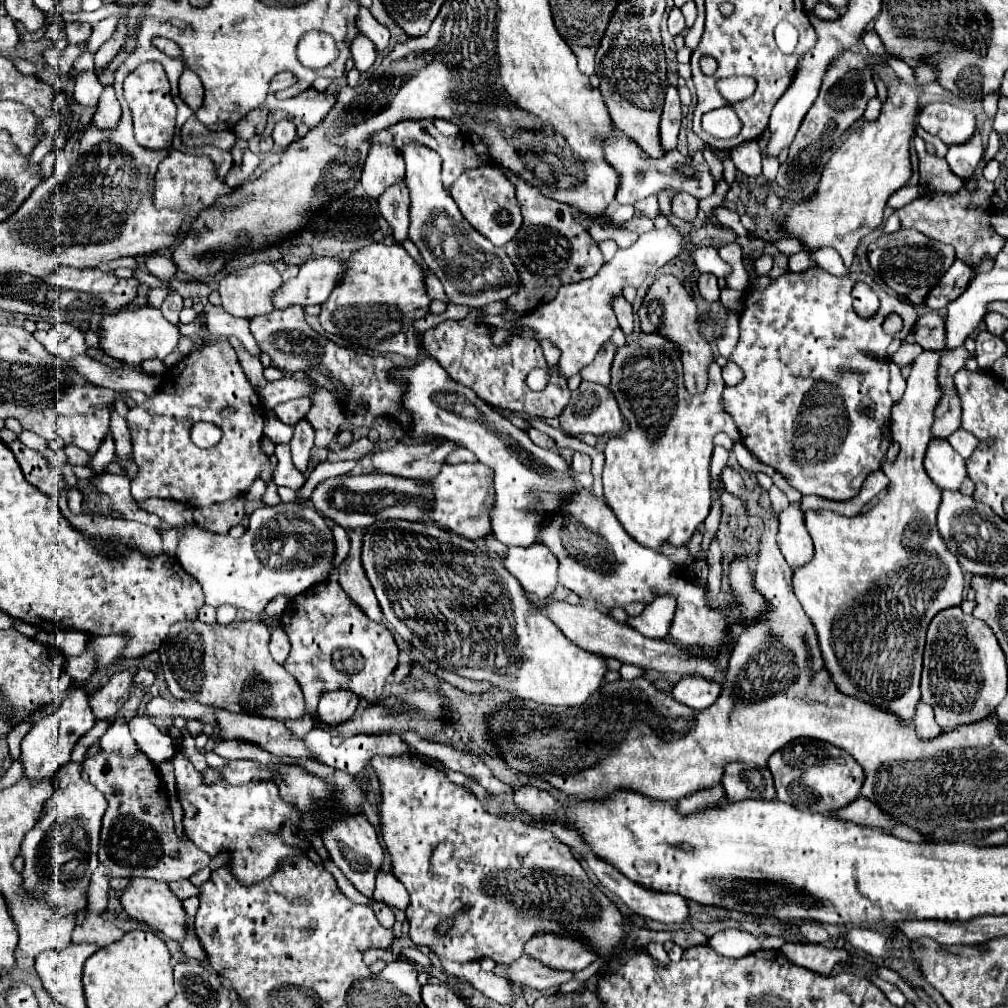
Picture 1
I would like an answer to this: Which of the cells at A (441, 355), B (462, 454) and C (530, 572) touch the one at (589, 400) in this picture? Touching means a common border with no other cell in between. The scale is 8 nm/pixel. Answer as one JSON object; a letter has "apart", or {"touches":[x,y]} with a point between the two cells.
{"A":{"touches":[565,406]},"B":"apart","C":"apart"}

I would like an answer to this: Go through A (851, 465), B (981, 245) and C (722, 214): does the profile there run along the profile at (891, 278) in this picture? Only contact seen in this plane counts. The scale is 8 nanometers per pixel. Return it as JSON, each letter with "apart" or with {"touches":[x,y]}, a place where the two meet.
{"A":{"touches":[898,294]},"B":{"touches":[932,238]},"C":"apart"}

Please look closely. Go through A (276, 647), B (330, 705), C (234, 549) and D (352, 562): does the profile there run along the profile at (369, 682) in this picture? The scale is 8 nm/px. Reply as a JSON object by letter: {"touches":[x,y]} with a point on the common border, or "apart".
{"A":{"touches":[289,642]},"B":{"touches":[338,689]},"C":{"touches":[311,586]},"D":{"touches":[356,601]}}

